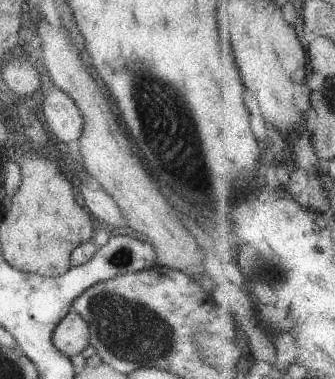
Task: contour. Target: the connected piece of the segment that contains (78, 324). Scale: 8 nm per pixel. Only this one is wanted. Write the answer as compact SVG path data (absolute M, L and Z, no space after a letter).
M70 309L53 330L53 345L66 356L77 355L89 345L89 326L73 309Z

